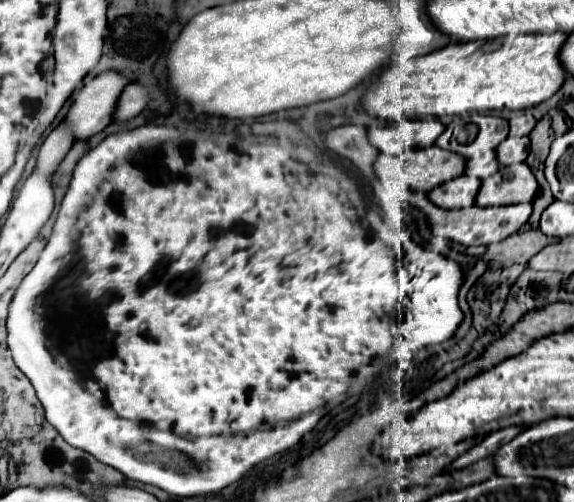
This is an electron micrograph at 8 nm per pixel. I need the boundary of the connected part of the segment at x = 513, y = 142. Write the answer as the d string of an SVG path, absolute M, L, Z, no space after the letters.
M508 137L496 147L496 159L502 167L520 163L528 155L528 137Z

